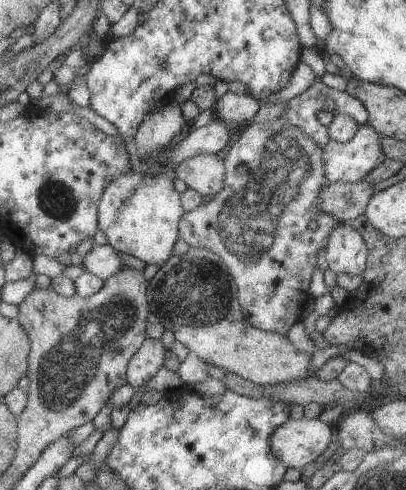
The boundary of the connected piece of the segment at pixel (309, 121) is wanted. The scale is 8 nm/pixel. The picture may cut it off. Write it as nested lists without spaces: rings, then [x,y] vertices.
[[[314,81],[311,87],[307,87],[300,95],[288,100],[285,109],[283,109],[282,117],[289,125],[295,125],[295,127],[303,129],[303,133],[307,137],[311,137],[311,141],[315,141],[315,145],[323,148],[330,141],[330,138],[327,134],[327,127],[317,121],[316,114],[318,111],[329,112],[333,116],[338,114],[347,115],[358,126],[365,125],[368,119],[367,111],[365,111],[363,105],[355,97],[348,95],[345,91],[339,92],[335,89],[330,89],[327,85],[319,81]]]

